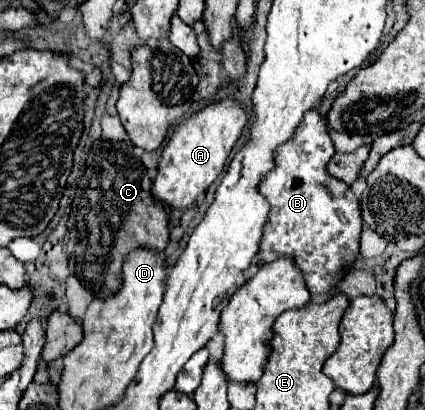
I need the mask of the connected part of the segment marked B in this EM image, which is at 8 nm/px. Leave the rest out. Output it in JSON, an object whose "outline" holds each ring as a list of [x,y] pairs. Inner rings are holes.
{"outline":[[[311,109],[303,115],[303,121],[297,125],[293,139],[279,145],[273,153],[273,169],[265,173],[259,181],[259,193],[269,201],[269,219],[263,227],[263,237],[259,245],[259,263],[269,263],[279,257],[291,257],[295,267],[305,279],[309,293],[329,293],[341,281],[351,263],[359,255],[359,237],[363,229],[363,219],[359,215],[359,201],[353,195],[351,187],[327,173],[327,163],[335,155],[333,141],[325,129],[325,121],[317,109]]]}

